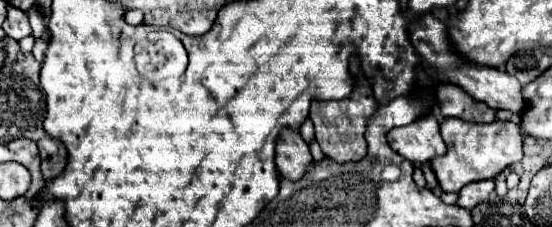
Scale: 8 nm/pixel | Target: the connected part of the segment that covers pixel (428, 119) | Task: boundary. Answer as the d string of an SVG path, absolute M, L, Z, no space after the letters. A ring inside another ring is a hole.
M432 114L416 120L414 124L392 128L388 132L390 148L414 164L430 162L446 152L446 144L440 136L438 122Z

